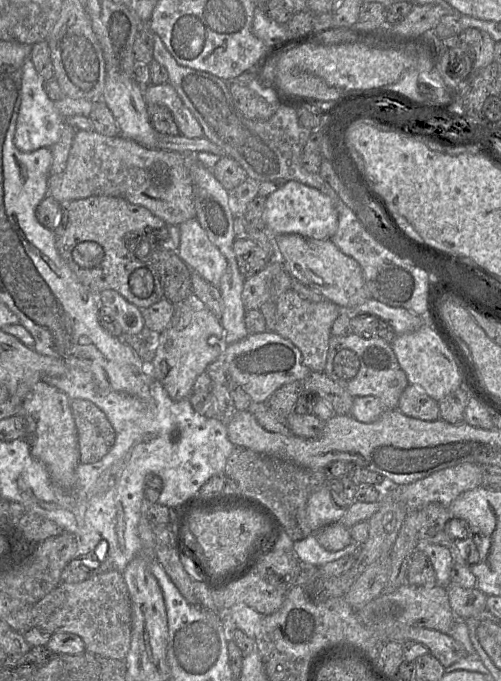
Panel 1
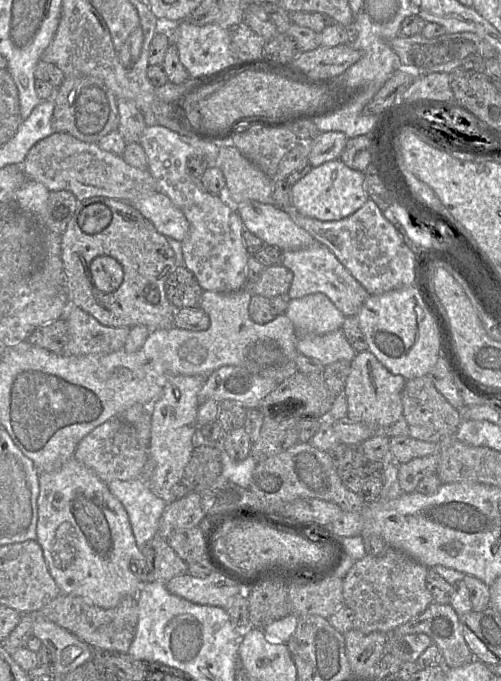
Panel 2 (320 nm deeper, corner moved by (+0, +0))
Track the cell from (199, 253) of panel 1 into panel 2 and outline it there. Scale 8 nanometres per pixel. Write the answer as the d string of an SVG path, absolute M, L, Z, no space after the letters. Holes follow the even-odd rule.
M156 192L138 199L132 205L166 238L182 242L189 231L184 213L163 193Z

